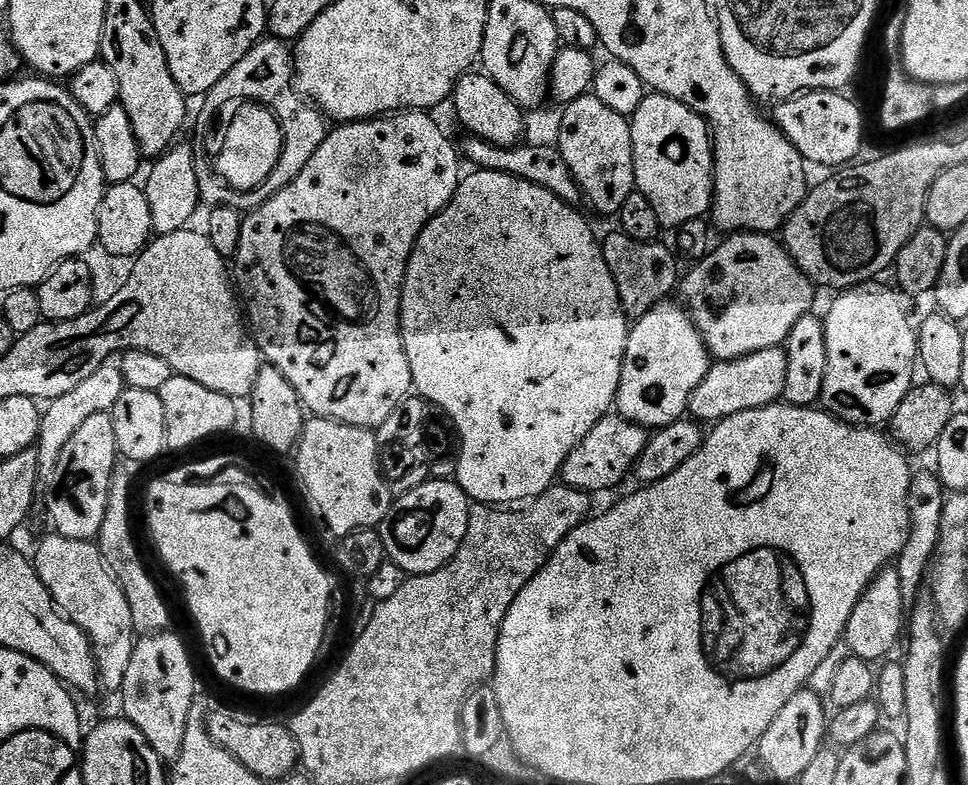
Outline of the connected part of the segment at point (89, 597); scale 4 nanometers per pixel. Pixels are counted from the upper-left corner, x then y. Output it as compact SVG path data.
M49 534L37 546L34 563L36 573L42 578L46 590L50 590L56 607L88 635L100 672L100 684L119 693L124 686L138 633L132 626L130 602L126 602L126 594L122 594L120 584L104 563L99 547L91 540Z

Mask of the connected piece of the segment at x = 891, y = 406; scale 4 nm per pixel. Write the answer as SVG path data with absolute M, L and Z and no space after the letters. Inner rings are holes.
M869 282L866 284L858 284L854 288L843 289L839 293L840 296L828 308L828 316L823 317L824 337L826 338L826 378L822 382L822 394L819 403L824 411L836 416L839 420L845 420L848 424L858 424L861 426L884 426L891 421L892 415L898 410L898 406L902 406L902 398L906 398L906 394L914 387L914 381L918 376L918 332L908 321L908 312L904 309L905 301L902 299L901 293L895 287L880 284L884 282Z

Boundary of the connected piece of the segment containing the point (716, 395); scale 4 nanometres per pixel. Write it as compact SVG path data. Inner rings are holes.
M783 347L758 350L737 360L716 360L690 398L688 412L691 419L715 422L730 418L730 414L742 414L742 410L758 410L777 403L786 390L787 361L788 354Z

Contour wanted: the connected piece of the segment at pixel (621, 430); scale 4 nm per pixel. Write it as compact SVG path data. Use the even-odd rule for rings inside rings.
M609 414L570 450L564 463L563 483L589 494L608 492L616 488L636 467L636 459L648 444L649 433L640 424L635 424L619 414Z

